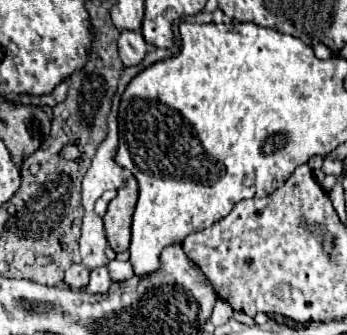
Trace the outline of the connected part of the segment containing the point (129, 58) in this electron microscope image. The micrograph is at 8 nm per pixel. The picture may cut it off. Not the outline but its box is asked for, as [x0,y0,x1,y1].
[119,30,147,66]

